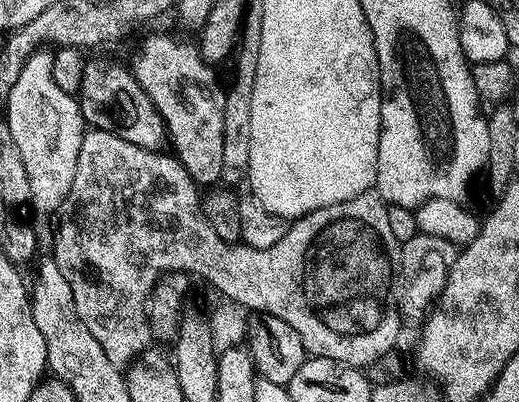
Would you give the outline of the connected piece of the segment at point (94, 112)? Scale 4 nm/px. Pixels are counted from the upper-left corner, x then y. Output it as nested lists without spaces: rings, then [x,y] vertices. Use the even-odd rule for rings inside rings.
[[[88,65],[83,71],[83,81],[78,87],[77,97],[79,111],[88,127],[112,131],[121,140],[137,144],[137,148],[162,151],[168,145],[167,123],[128,67],[126,70],[123,66]]]

